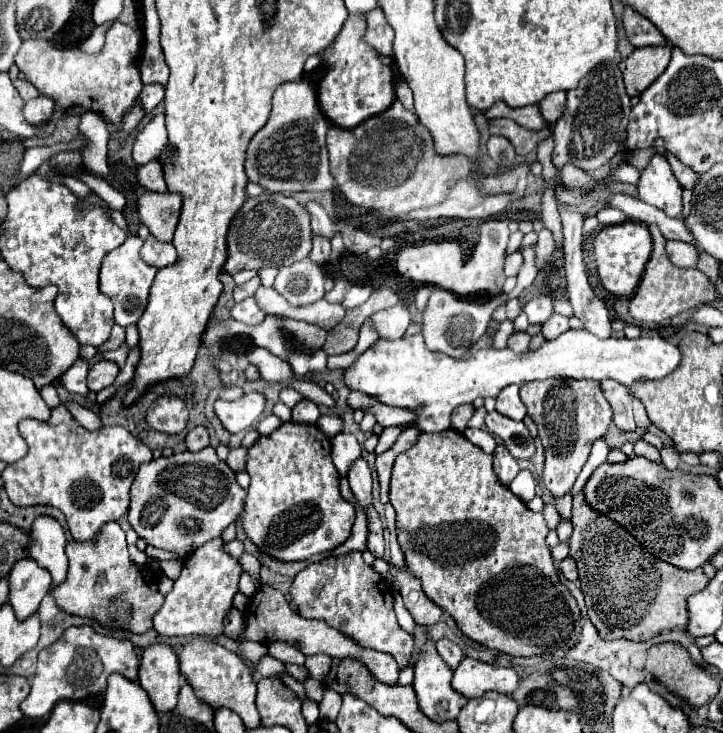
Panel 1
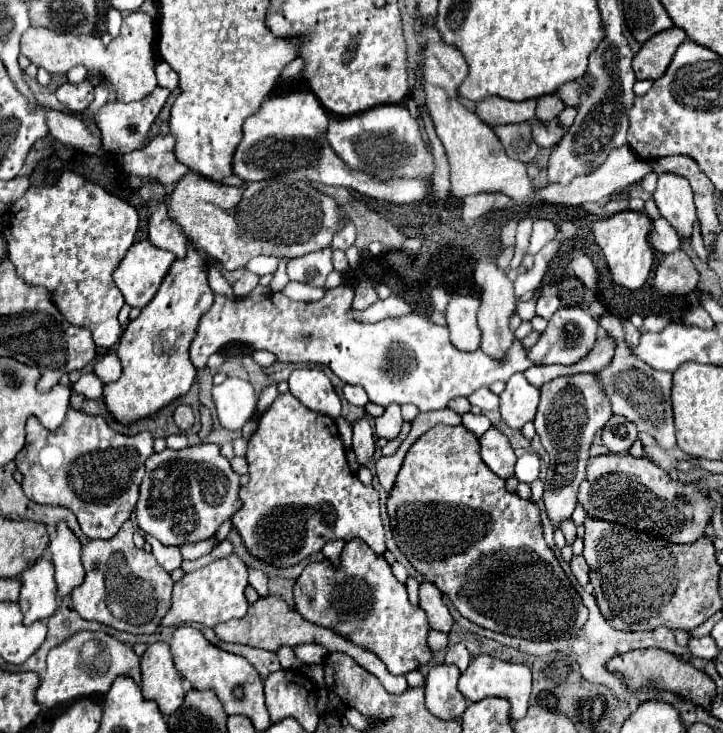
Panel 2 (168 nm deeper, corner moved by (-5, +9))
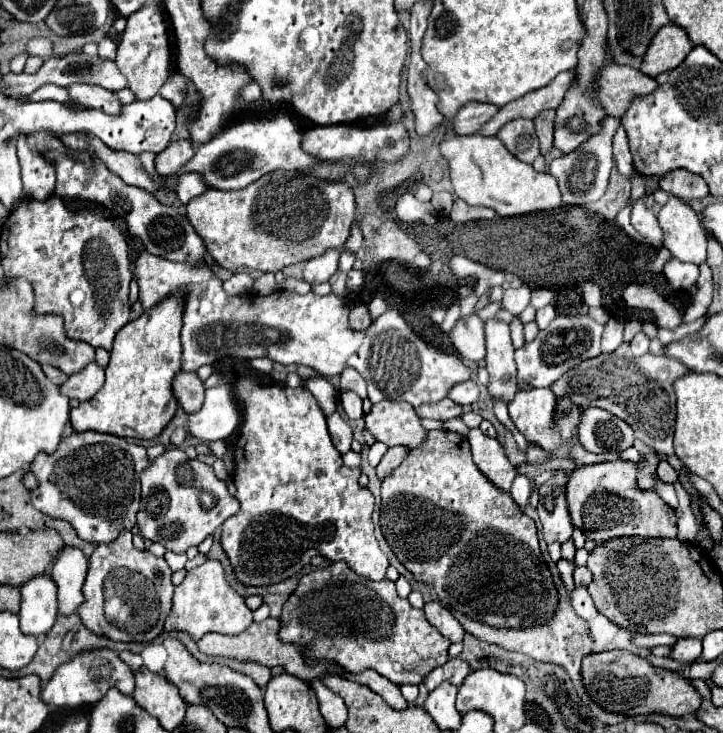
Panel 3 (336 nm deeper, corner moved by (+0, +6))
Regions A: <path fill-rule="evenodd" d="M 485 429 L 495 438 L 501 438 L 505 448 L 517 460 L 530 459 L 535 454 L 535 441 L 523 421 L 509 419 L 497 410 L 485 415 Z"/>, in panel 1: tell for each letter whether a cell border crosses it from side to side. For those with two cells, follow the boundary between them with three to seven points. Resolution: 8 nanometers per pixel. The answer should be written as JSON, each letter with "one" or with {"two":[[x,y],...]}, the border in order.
{"A":"one"}

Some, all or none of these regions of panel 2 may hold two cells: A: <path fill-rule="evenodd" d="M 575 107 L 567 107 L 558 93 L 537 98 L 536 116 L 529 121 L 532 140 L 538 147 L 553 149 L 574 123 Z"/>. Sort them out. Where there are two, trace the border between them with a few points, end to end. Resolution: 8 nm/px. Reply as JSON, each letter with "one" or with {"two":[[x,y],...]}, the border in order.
{"A":{"two":[[566,107],[551,120],[542,121],[537,117],[535,118]]}}

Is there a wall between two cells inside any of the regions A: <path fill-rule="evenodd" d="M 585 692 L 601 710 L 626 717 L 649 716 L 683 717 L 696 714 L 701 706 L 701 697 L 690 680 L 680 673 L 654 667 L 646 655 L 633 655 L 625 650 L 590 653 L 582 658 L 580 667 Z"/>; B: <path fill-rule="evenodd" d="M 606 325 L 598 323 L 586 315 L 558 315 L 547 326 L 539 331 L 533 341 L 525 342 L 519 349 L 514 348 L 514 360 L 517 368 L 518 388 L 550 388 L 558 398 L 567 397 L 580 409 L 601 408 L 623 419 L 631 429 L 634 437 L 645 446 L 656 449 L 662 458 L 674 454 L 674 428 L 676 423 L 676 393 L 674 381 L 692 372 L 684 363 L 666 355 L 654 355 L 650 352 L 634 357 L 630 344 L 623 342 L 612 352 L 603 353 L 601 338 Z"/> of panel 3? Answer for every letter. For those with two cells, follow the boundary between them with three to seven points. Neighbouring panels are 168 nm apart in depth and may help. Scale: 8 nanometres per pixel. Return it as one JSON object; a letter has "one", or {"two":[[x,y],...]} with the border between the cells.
{"A":"one","B":{"two":[[601,351],[598,355],[581,360],[567,372],[561,374],[550,387]]}}

